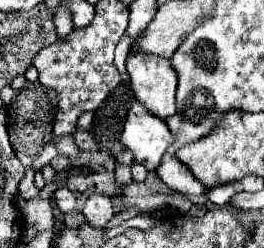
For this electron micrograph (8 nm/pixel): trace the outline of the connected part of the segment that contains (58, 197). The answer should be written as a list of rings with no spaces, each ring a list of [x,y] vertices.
[[[60,186],[54,194],[52,194],[56,206],[62,210],[62,212],[76,212],[76,196],[66,188],[66,186]]]

